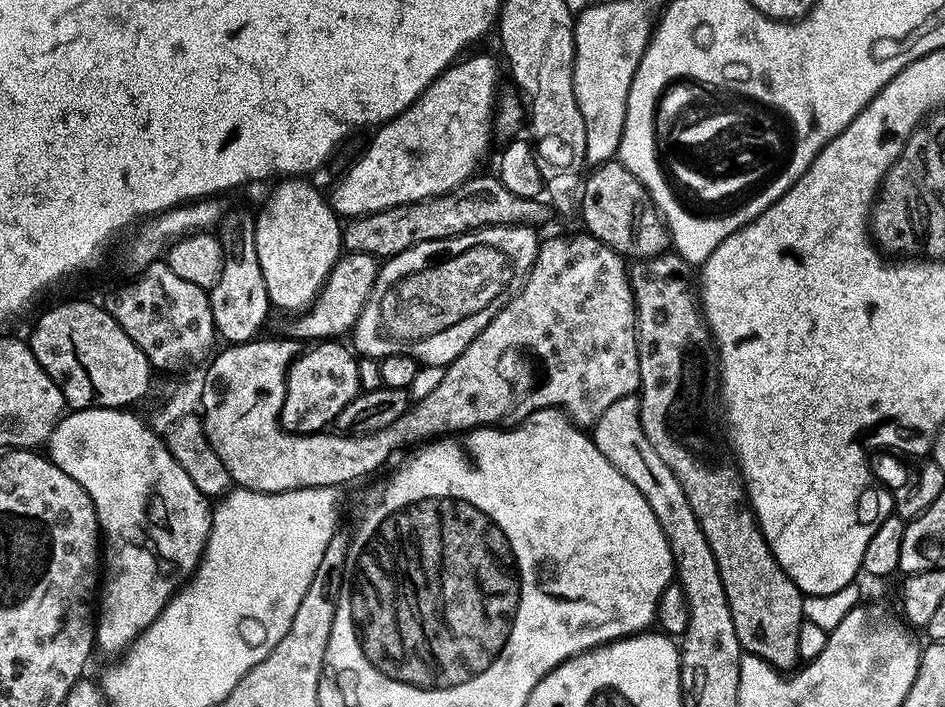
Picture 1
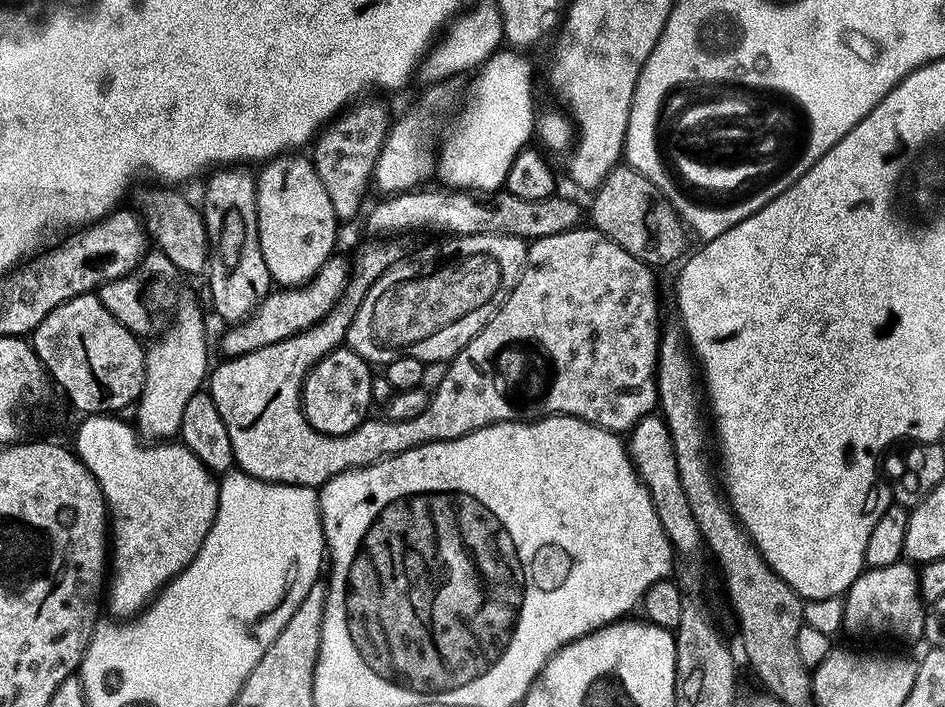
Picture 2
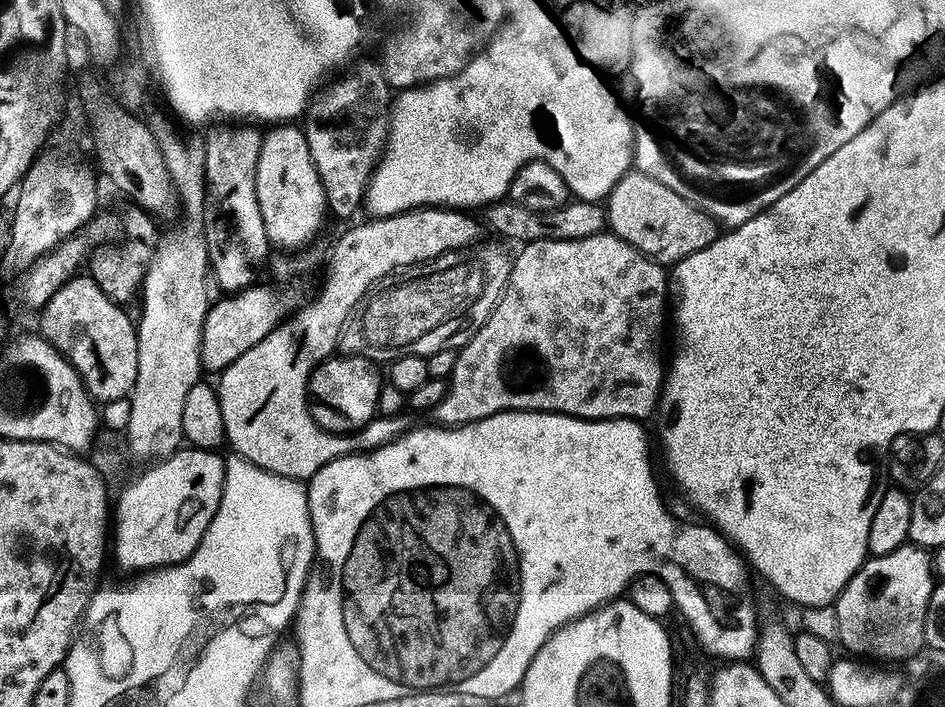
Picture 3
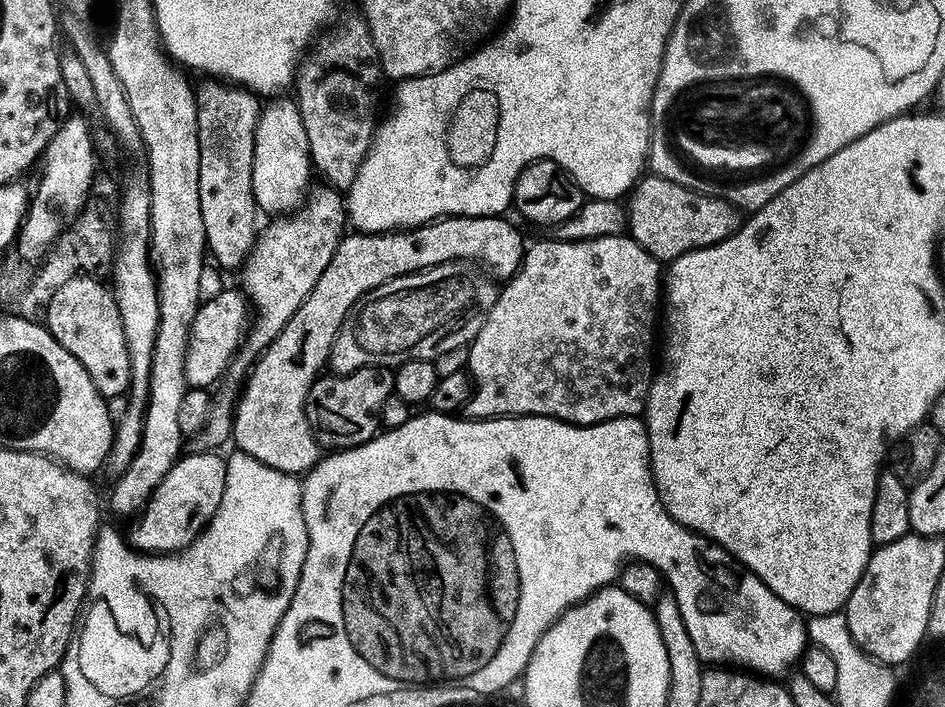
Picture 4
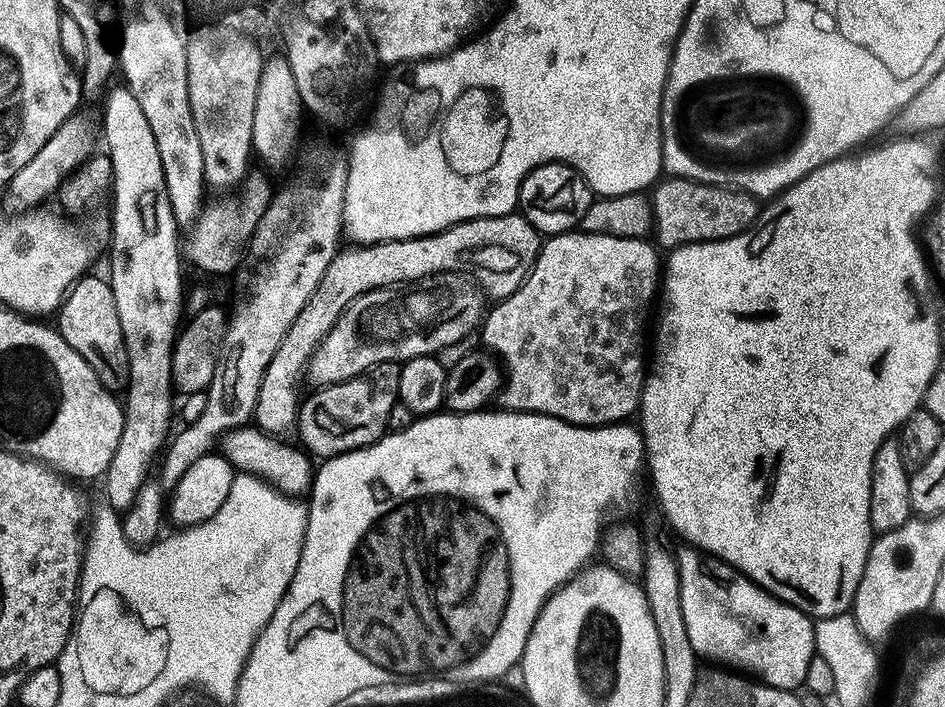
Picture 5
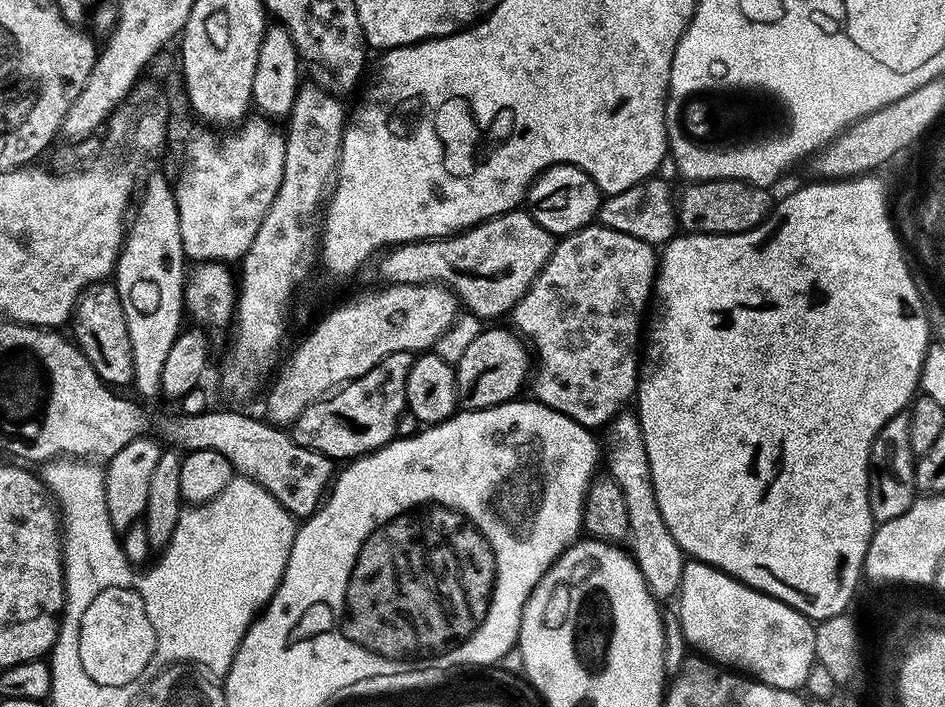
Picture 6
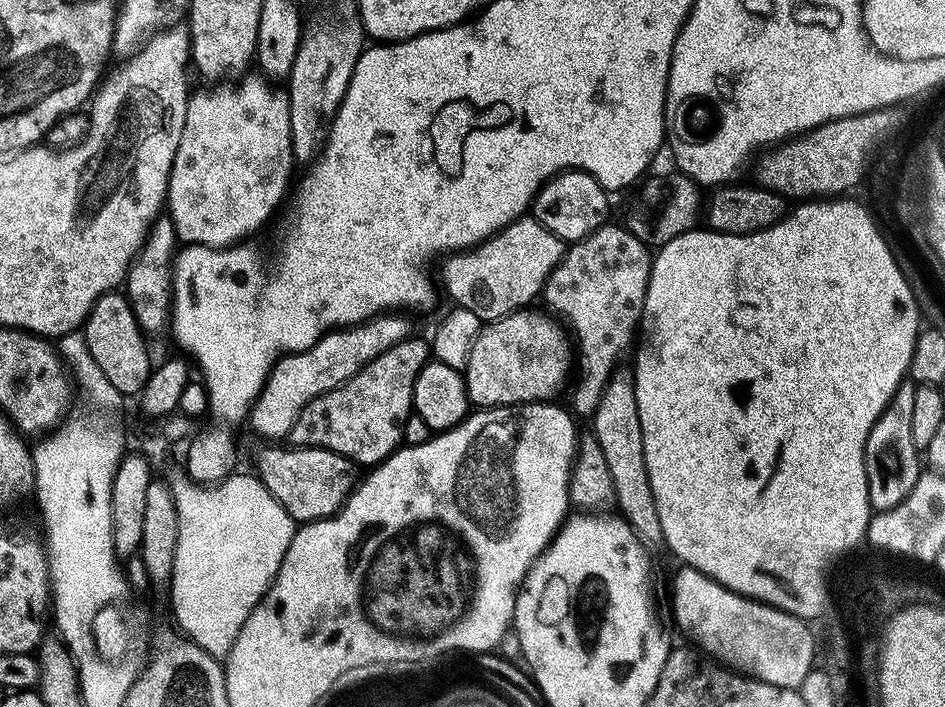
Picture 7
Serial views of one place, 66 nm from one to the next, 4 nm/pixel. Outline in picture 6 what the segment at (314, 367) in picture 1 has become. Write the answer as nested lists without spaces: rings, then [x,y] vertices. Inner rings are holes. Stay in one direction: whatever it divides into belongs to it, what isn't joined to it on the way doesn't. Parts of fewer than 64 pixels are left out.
[[[411,352],[390,354],[390,358],[382,358],[382,362],[366,370],[366,374],[302,410],[291,429],[292,440],[298,442],[298,446],[312,448],[331,458],[359,458],[385,448],[396,436],[398,418],[406,410],[406,378],[410,378],[413,359]]]

